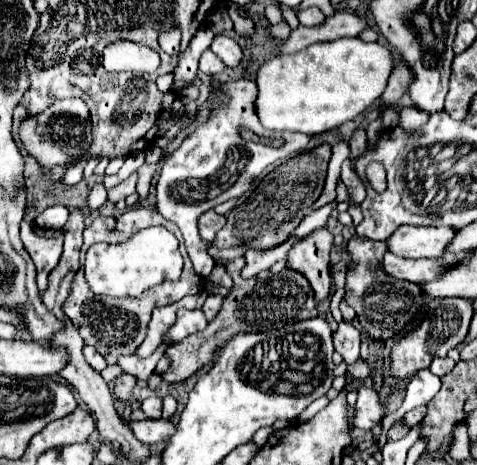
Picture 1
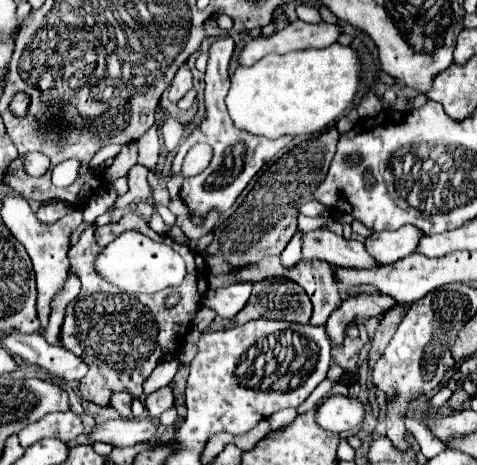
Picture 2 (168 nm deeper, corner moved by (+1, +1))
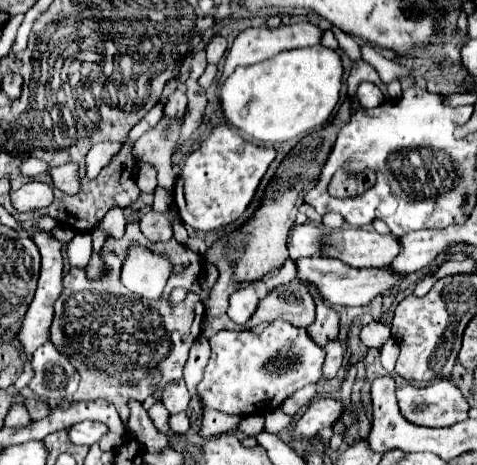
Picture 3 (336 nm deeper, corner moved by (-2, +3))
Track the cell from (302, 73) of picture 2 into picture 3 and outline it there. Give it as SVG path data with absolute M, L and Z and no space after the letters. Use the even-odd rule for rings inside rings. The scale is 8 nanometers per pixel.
M323 45L289 49L257 65L235 69L233 75L229 75L221 87L221 111L227 123L245 133L249 139L261 143L283 143L295 139L305 131L323 127L329 121L331 111L339 101L341 75L343 75L343 63L333 49L327 49Z

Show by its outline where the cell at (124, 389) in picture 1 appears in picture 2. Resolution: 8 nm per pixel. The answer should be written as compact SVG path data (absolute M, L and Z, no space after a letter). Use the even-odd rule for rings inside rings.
M116 393L116 395L112 395L110 405L112 405L122 417L132 417L130 401L132 401L132 395L128 395L128 393Z

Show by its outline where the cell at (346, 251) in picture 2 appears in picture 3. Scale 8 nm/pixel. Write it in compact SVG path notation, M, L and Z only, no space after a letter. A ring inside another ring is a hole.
M303 223L303 225L293 225L291 233L287 237L287 249L289 249L289 257L297 259L297 257L313 257L319 255L321 249L321 241L323 241L325 233L319 231L317 227Z

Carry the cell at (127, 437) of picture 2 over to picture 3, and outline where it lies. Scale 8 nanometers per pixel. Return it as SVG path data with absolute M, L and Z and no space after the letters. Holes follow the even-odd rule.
M81 421L81 423L71 425L67 429L67 435L75 445L93 445L99 441L99 437L105 431L107 431L107 427L99 421Z

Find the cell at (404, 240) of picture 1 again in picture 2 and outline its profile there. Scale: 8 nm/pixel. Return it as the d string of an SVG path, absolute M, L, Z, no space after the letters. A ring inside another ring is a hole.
M404 225L396 231L382 231L382 233L372 233L366 239L366 249L368 253L382 265L396 263L398 259L404 259L406 255L416 253L416 243L424 233L418 227Z

